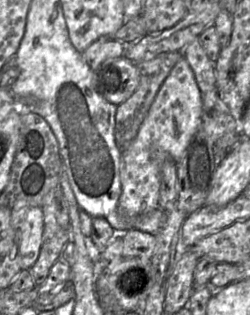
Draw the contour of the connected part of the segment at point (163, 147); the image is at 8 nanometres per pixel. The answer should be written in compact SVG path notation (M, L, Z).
M185 57L170 71L160 87L136 138L121 153L122 192L119 211L128 217L159 208L160 169L167 159L180 160L191 138L202 127L203 101L195 75Z

